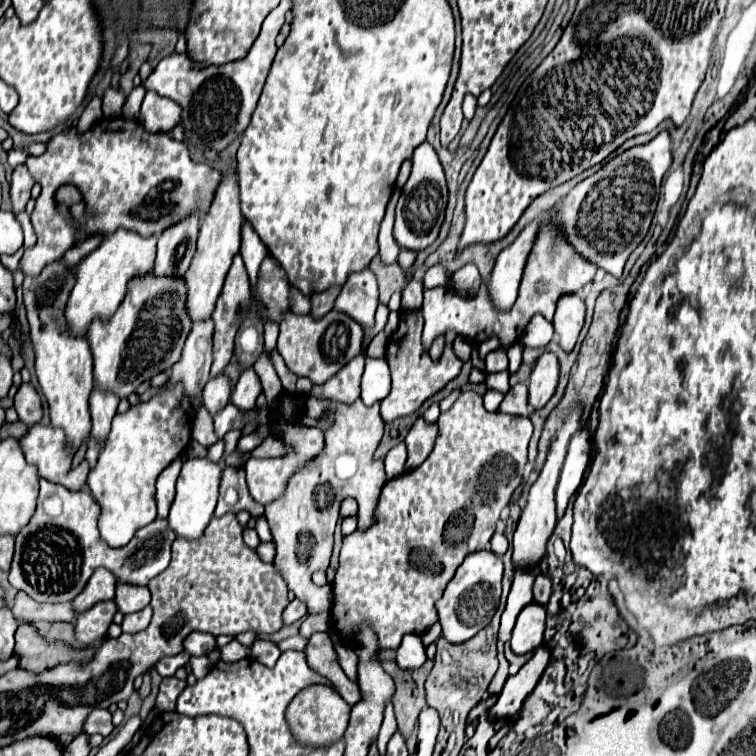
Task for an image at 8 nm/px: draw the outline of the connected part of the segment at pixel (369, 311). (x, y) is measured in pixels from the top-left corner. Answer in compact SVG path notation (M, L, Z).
M370 268L350 274L334 304L336 310L348 312L348 316L360 320L364 328L374 328L376 306L378 306L378 284Z

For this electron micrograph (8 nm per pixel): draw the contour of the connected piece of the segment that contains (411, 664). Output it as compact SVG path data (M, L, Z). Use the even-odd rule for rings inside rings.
M406 634L400 648L396 662L402 670L418 670L426 662L426 646L422 644L420 636L416 634Z

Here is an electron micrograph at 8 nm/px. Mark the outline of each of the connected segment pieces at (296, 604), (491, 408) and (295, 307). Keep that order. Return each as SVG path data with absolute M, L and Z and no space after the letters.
M292 600L282 612L282 620L284 620L286 626L300 620L302 616L306 616L306 612L304 612L304 604L300 604L300 600Z
M488 390L488 392L484 394L484 406L486 406L486 410L488 410L488 412L496 412L498 406L500 406L500 402L502 402L502 398L504 398L502 392Z
M290 285L291 311L297 314L308 314L311 310L311 301L296 287Z

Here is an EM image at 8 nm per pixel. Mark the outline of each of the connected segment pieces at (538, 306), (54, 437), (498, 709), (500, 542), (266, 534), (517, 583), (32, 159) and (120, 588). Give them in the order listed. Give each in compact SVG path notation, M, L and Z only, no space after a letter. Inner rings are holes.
M550 218L544 222L538 230L538 236L534 240L532 252L526 262L526 270L522 276L520 284L520 294L512 310L501 312L492 304L488 296L485 283L482 283L478 294L470 298L460 298L458 294L452 294L450 288L446 286L436 286L430 290L424 290L424 304L422 304L422 314L424 314L424 334L422 334L422 346L428 352L436 336L444 336L446 332L456 332L462 338L470 338L472 342L480 344L486 338L496 336L502 344L512 344L516 342L522 334L526 324L534 314L544 314L546 320L552 320L554 310L556 310L556 300L562 294L572 294L578 292L586 282L590 282L596 274L596 264L586 260L582 254L574 250L574 246L568 242L566 234L560 230L560 226Z
M34 424L18 438L18 444L26 460L38 466L42 478L60 482L70 490L80 490L86 484L88 464L82 462L78 468L72 468L72 456L64 452L64 432L60 428Z
M540 646L534 652L534 656L518 670L518 674L514 674L514 676L510 676L506 680L502 692L498 694L496 704L488 710L488 716L492 720L508 720L508 718L512 718L520 710L524 698L538 684L548 660L550 660L550 650Z
M496 532L490 542L492 542L492 552L498 554L498 556L504 556L504 552L508 550L508 540L506 540L506 536L500 534L500 532Z
M261 516L258 518L258 523L256 523L255 529L262 542L269 542L273 540L267 519L265 516Z
M516 572L514 574L514 582L512 582L512 588L510 588L510 594L508 594L508 604L506 604L506 610L502 614L502 622L500 622L500 634L502 636L508 636L514 628L514 622L520 614L520 610L532 602L532 582L536 578L536 572Z
M126 118L100 120L83 134L70 126L50 139L44 154L28 156L26 166L34 180L42 184L42 194L30 216L38 242L24 252L18 266L24 276L38 276L46 264L58 262L62 254L74 246L76 228L82 228L86 234L110 234L118 228L126 228L140 236L158 236L164 228L178 224L192 212L198 212L200 218L204 218L216 188L222 182L220 170L190 160L184 142L178 142L164 132L152 134L144 130L140 122ZM62 184L74 184L82 192L88 216L92 218L70 224L56 212L54 192Z
M118 584L116 586L116 596L114 602L122 614L136 612L150 604L151 593L147 586L144 588L128 588L128 584Z

